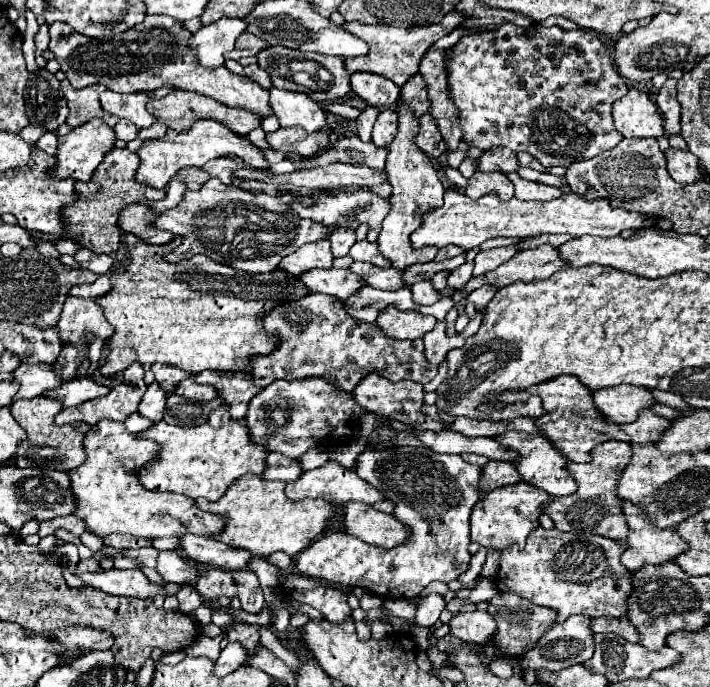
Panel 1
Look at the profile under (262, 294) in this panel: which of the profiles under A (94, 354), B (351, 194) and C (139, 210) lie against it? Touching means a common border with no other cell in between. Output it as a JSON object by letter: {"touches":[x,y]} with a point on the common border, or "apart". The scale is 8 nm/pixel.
{"A":{"touches":[102,349]},"B":"apart","C":{"touches":[149,243]}}

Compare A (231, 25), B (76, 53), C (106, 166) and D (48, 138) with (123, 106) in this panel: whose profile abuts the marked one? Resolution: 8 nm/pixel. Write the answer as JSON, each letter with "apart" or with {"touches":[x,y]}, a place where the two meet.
{"A":"apart","B":{"touches":[123,92]},"C":"apart","D":"apart"}

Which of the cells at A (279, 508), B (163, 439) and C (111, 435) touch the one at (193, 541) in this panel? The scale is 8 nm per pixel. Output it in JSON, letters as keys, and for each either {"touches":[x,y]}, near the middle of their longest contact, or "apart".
{"A":{"touches":[235,547]},"B":"apart","C":{"touches":[195,534]}}

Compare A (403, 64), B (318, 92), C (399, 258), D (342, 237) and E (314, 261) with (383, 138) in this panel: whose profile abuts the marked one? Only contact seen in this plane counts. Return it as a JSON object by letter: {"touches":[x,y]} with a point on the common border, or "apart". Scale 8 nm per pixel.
{"A":"apart","B":"apart","C":{"touches":[397,125]},"D":"apart","E":"apart"}

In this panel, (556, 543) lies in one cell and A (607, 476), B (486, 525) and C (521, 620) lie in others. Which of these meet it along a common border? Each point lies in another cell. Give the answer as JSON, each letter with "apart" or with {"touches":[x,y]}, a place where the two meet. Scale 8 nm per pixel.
{"A":{"touches":[587,533]},"B":{"touches":[525,539]},"C":{"touches":[531,601]}}

